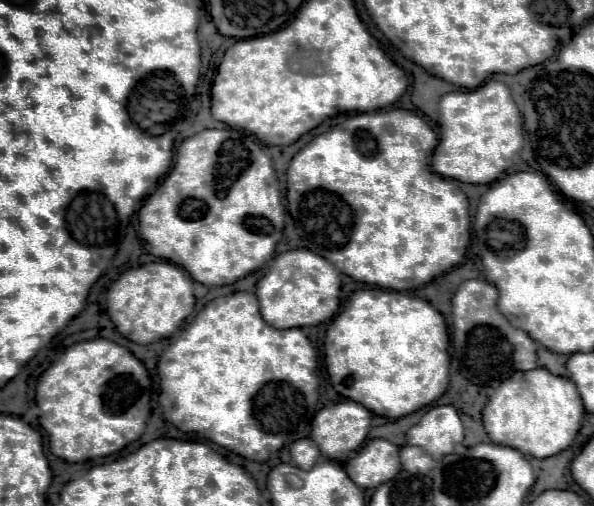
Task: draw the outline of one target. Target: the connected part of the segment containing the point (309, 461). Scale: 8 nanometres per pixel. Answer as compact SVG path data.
M299 439L291 445L291 463L299 469L311 469L319 459L319 449L313 439Z

